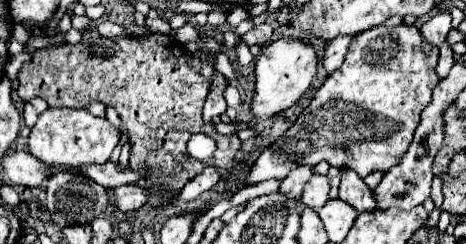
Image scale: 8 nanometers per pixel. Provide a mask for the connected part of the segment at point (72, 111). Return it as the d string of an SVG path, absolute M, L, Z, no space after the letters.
M47 108L37 124L31 128L27 138L29 152L47 164L59 166L79 166L79 164L105 164L119 144L119 130L111 126L105 118L93 116L89 110L81 108Z

